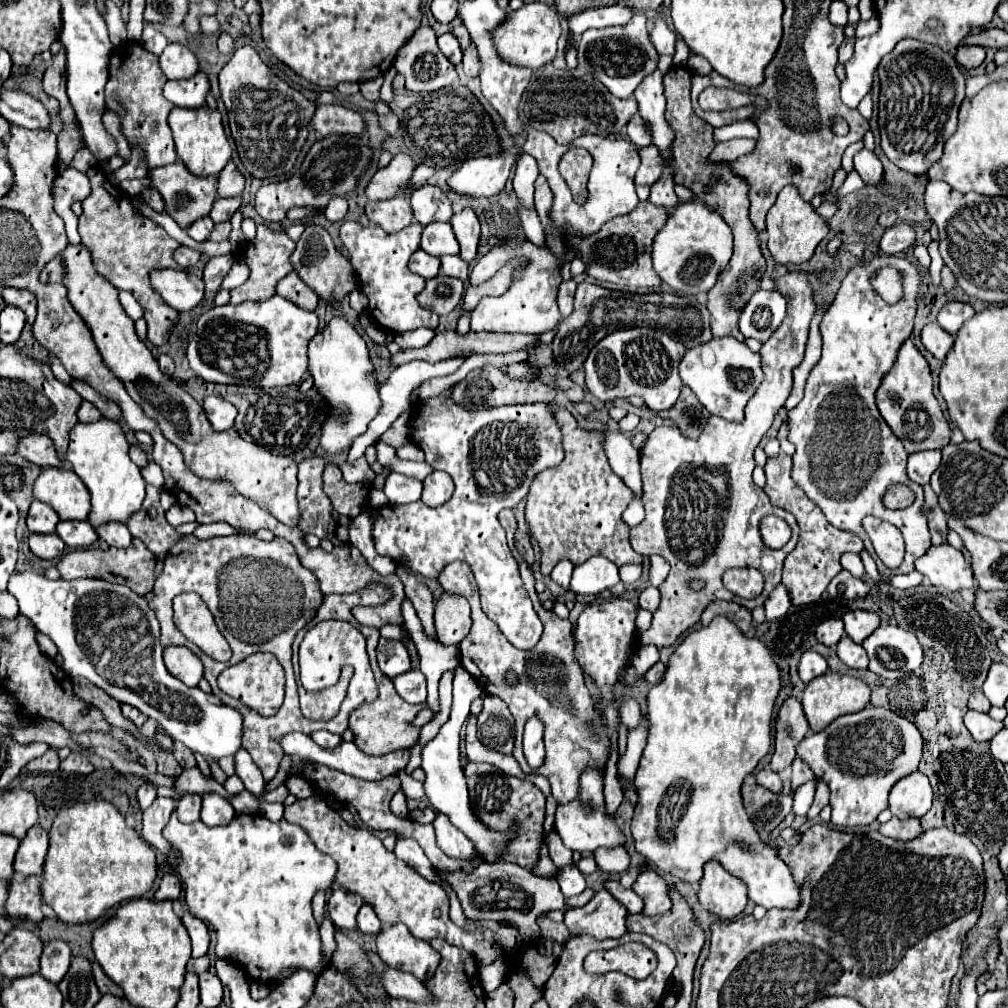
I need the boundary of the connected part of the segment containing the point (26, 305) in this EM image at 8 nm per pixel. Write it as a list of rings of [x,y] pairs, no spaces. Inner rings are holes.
[[[4,288],[2,296],[4,296],[6,304],[22,308],[24,314],[26,314],[26,320],[30,324],[34,324],[34,318],[36,318],[36,298],[34,298],[34,294],[26,292],[26,290]]]

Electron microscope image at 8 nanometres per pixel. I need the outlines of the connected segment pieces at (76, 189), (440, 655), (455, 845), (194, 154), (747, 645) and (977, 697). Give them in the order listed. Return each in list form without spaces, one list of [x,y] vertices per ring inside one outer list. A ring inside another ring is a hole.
[[[66,168],[54,178],[54,210],[64,220],[66,235],[72,244],[80,244],[78,216],[72,212],[72,204],[82,202],[86,196],[90,196],[90,180],[84,172]]]
[[[406,600],[404,602],[404,628],[408,630],[410,638],[414,640],[418,654],[420,654],[420,670],[428,680],[428,700],[426,704],[434,714],[440,712],[438,700],[438,680],[446,670],[454,670],[460,662],[456,660],[456,646],[444,646],[434,638],[426,638],[422,630],[422,622],[416,618],[414,606]]]
[[[444,814],[436,816],[434,828],[436,828],[438,846],[446,856],[458,858],[458,860],[474,860],[476,858],[476,852],[474,852],[474,846],[470,844],[470,840],[460,830],[456,830],[456,826]]]
[[[200,106],[198,110],[182,110],[182,108],[172,108],[168,116],[168,124],[174,134],[174,144],[176,152],[180,154],[182,162],[186,168],[196,174],[196,176],[212,176],[218,174],[230,160],[232,148],[228,144],[222,118],[218,110],[212,110],[208,106]]]
[[[716,616],[706,628],[688,634],[670,656],[662,682],[648,692],[650,734],[634,778],[640,800],[632,818],[632,836],[636,850],[662,872],[692,884],[700,882],[702,866],[708,860],[718,860],[728,872],[748,884],[748,898],[754,904],[768,910],[794,910],[800,902],[800,886],[794,882],[784,860],[780,860],[770,846],[764,846],[748,820],[740,796],[744,776],[750,774],[770,750],[774,704],[780,690],[780,670],[770,650],[766,650],[766,644],[758,638],[744,636],[726,616]],[[740,842],[750,844],[750,850],[742,848]]]
[[[976,688],[976,690],[970,694],[968,708],[980,710],[980,712],[988,712],[988,710],[990,710],[990,702],[984,698],[984,694],[982,694],[980,688]]]

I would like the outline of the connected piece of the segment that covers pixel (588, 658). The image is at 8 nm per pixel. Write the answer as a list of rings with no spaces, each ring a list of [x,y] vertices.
[[[614,598],[602,604],[588,604],[582,610],[576,624],[574,640],[576,640],[576,658],[580,662],[580,668],[582,672],[590,674],[596,680],[604,700],[608,702],[614,702],[610,688],[616,682],[622,668],[626,668],[628,656],[636,648],[636,626],[634,626],[636,610],[638,608],[634,600],[624,600],[624,598]]]

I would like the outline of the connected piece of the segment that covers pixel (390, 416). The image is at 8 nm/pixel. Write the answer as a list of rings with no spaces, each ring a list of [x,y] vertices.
[[[458,356],[458,358],[450,358],[450,360],[446,360],[446,362],[438,362],[438,364],[426,364],[426,362],[414,360],[414,362],[408,362],[408,364],[398,366],[398,368],[388,376],[388,380],[380,386],[380,396],[382,396],[380,412],[378,412],[378,416],[368,424],[368,430],[366,430],[364,434],[360,434],[360,436],[352,442],[350,452],[348,452],[348,462],[354,462],[356,458],[364,456],[364,450],[366,450],[370,444],[376,444],[376,442],[380,440],[380,434],[386,432],[386,430],[394,424],[394,420],[408,408],[408,404],[410,404],[410,394],[412,394],[422,382],[426,382],[426,380],[430,380],[430,378],[436,378],[436,376],[454,374],[454,372],[464,364],[464,360],[466,360],[466,356]]]

